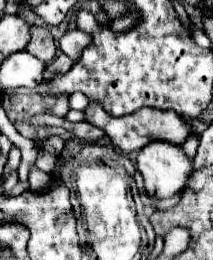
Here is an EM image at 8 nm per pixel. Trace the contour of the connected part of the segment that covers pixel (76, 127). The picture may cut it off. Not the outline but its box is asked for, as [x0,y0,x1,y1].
[67,122,105,144]

